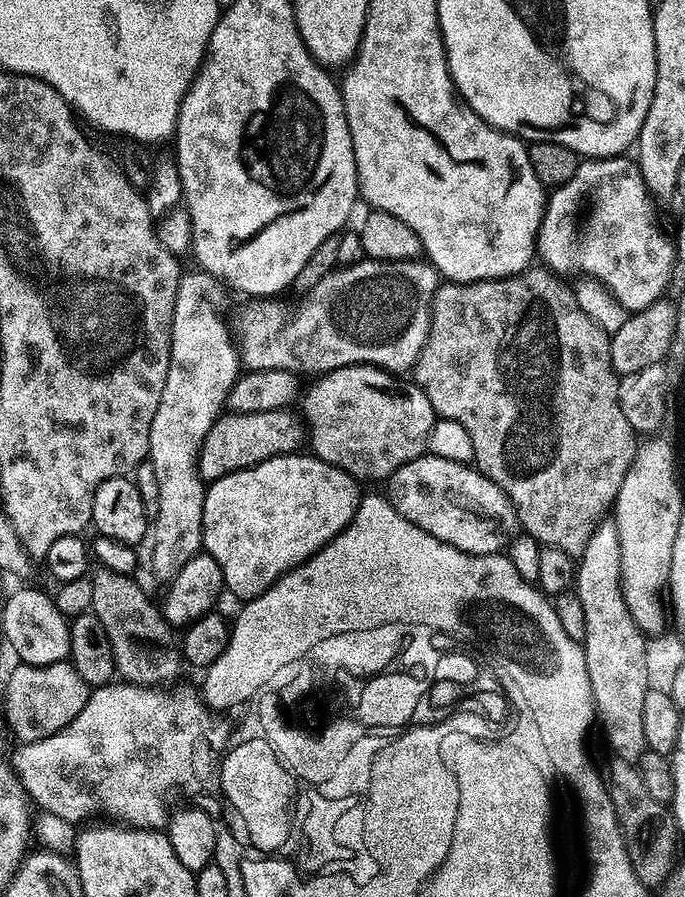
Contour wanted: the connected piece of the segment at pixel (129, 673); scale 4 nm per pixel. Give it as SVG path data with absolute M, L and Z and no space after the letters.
M102 567L95 571L90 576L93 582L90 611L100 619L102 626L106 626L106 638L110 638L110 646L114 650L117 673L130 684L168 686L164 684L174 683L180 676L182 653L177 633L164 617L157 601L155 604L135 584L132 576L123 576Z

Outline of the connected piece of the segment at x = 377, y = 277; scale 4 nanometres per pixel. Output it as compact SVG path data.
M362 259L356 264L337 267L332 272L326 274L324 278L303 297L300 309L289 318L284 324L284 312L276 305L276 302L256 302L252 309L244 316L244 329L238 332L238 342L242 347L243 355L246 357L247 367L251 370L286 370L297 374L304 372L316 372L312 374L323 374L332 372L335 368L345 368L351 364L371 364L378 368L383 368L386 372L393 374L404 374L404 372L413 367L416 359L420 357L420 351L424 349L424 344L428 340L428 331L432 325L432 299L436 296L436 290L442 283L442 277L437 272L435 266L425 262L423 259L415 260L370 260Z

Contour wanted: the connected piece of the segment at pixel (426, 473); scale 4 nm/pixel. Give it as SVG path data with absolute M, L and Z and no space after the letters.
M425 454L406 462L406 466L388 477L386 487L386 499L402 518L463 552L475 556L500 554L518 535L518 517L512 500L475 467Z

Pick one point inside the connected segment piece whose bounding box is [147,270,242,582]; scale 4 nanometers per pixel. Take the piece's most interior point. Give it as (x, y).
(204, 366)

